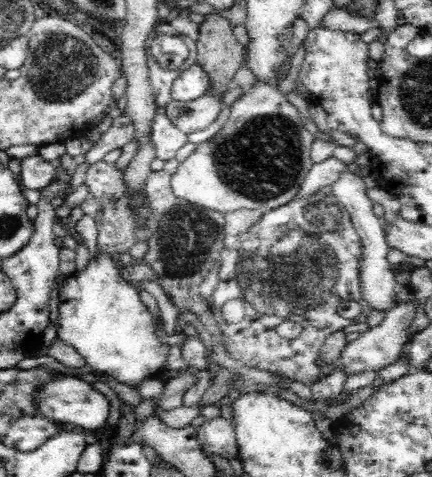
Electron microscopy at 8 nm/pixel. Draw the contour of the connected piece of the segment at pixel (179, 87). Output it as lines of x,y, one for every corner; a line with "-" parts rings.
196,62
184,69
172,84
172,99
189,102
205,95
208,87
207,73

